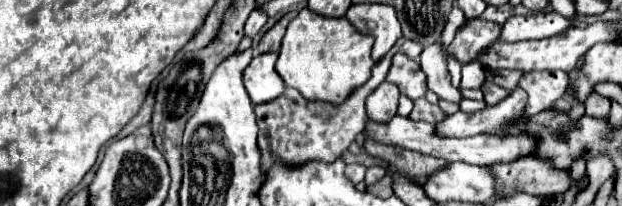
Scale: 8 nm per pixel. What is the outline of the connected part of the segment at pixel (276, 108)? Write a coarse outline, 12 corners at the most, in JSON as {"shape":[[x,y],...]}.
{"shape":[[393,51],[341,105],[291,87],[255,105],[263,171],[331,163],[365,129]]}

